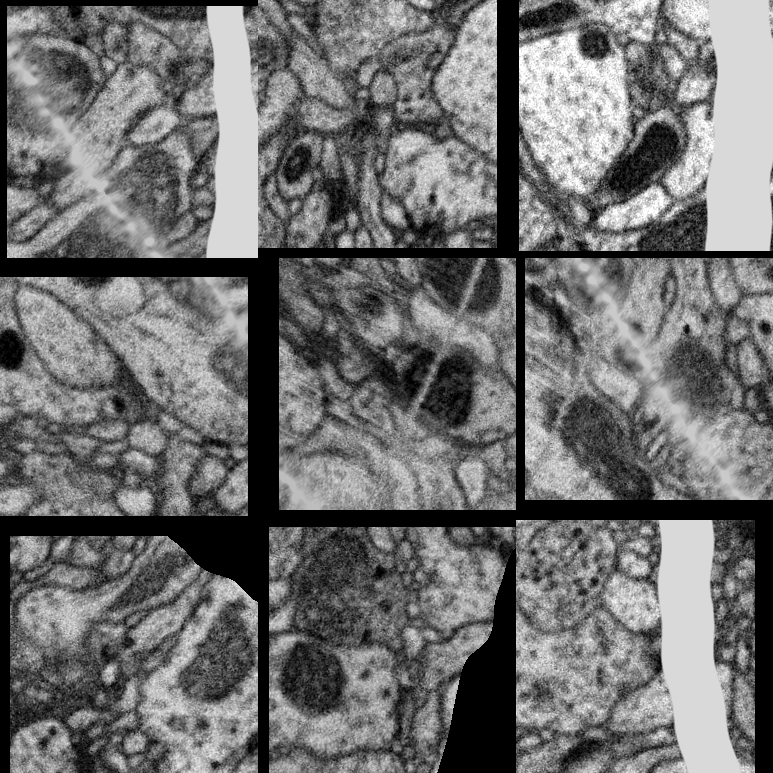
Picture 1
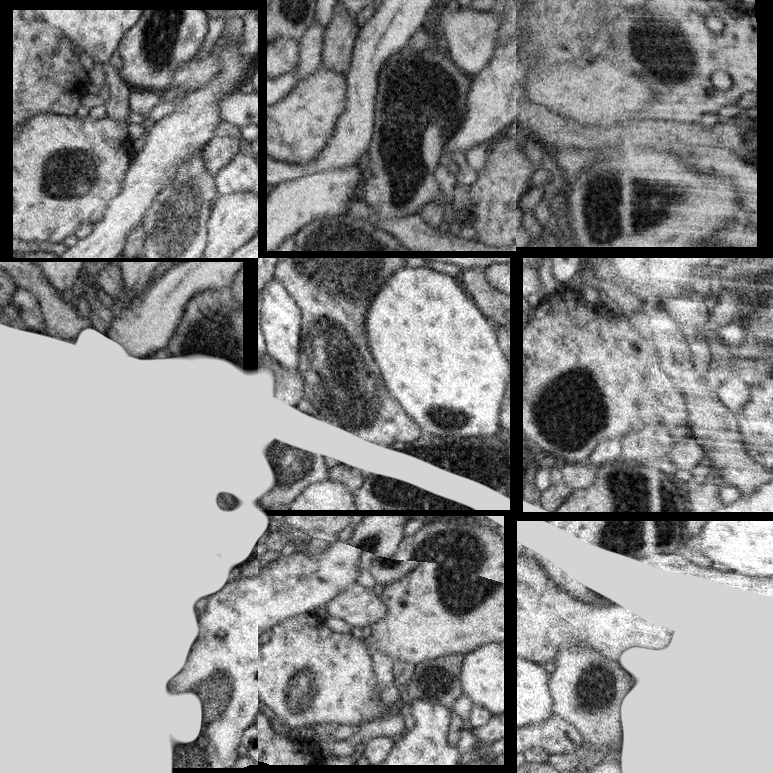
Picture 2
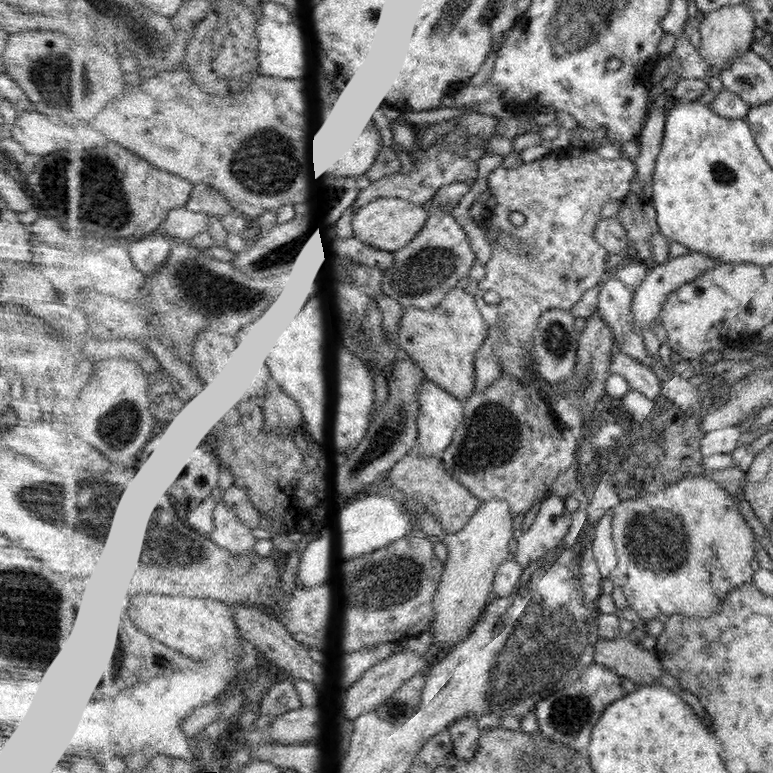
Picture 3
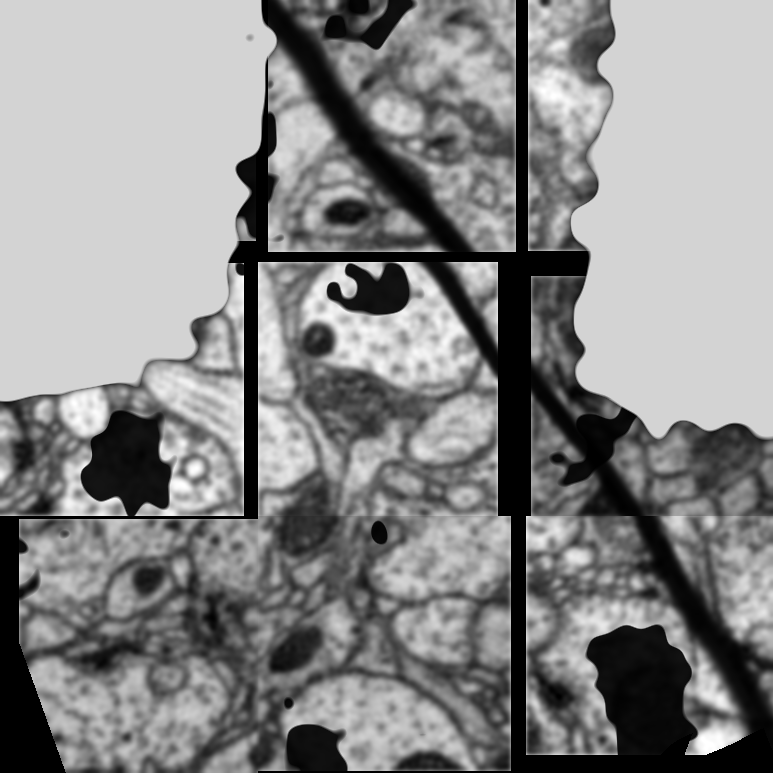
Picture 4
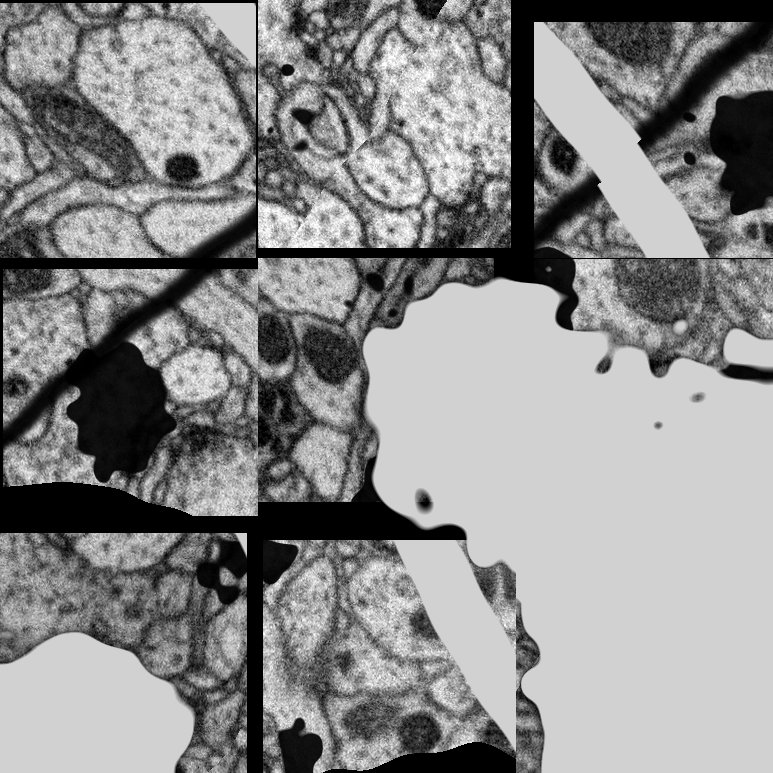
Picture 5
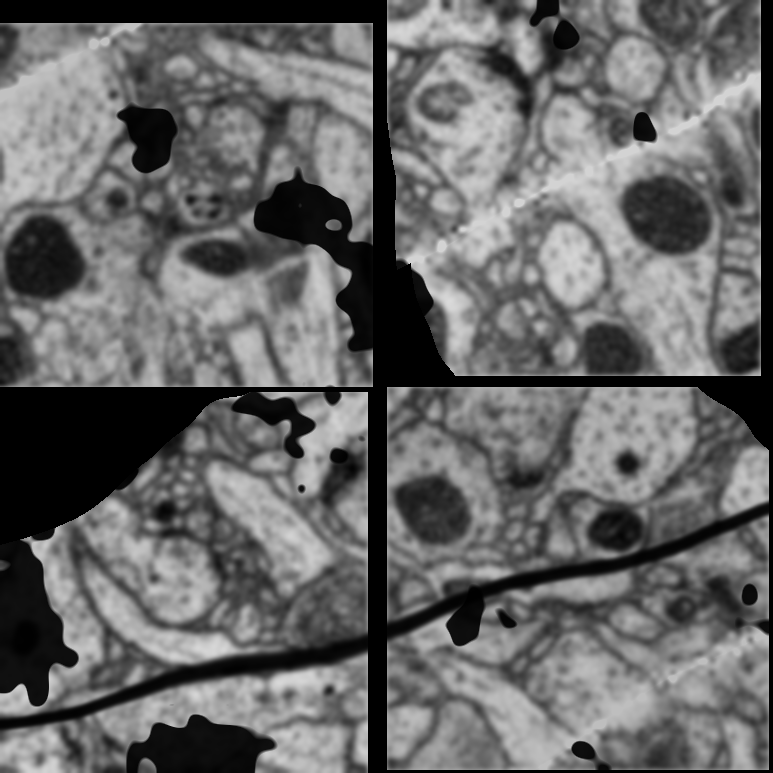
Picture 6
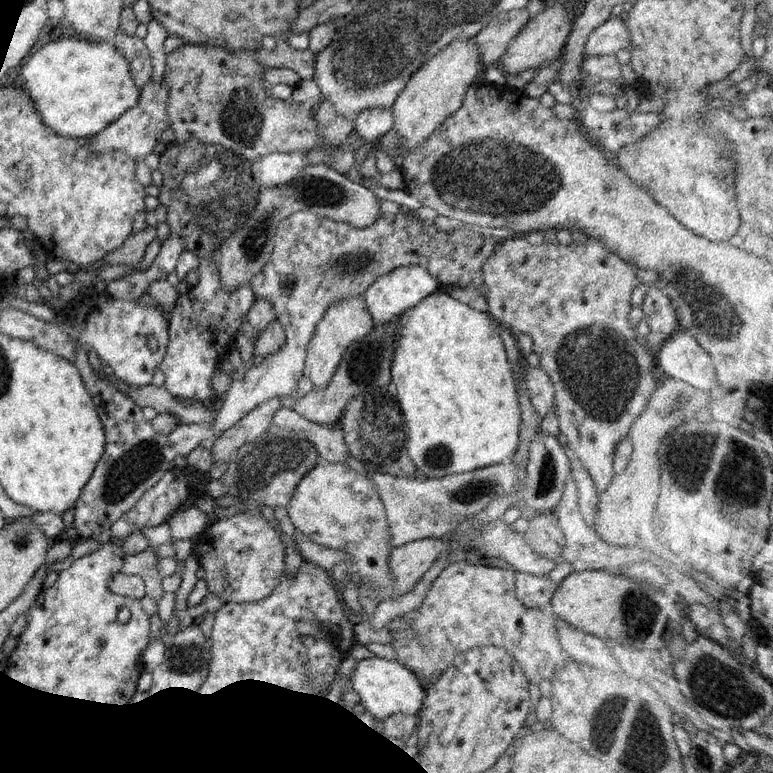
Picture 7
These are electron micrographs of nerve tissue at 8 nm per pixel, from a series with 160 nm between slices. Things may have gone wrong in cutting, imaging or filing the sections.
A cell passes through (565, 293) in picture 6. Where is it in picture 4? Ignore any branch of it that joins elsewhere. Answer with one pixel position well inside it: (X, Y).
(83, 407)

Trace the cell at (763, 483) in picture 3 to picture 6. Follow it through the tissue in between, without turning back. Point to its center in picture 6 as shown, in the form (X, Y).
(276, 460)

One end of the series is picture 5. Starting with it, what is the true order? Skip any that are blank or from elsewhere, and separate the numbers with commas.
5, 4, 7, 1, 3, 6, 2

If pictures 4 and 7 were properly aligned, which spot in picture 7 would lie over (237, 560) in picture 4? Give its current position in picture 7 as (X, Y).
(213, 563)

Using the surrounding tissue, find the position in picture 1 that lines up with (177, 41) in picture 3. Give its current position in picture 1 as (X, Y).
(525, 542)

